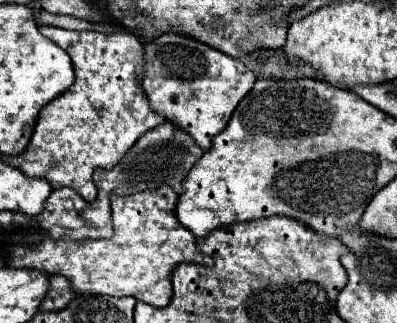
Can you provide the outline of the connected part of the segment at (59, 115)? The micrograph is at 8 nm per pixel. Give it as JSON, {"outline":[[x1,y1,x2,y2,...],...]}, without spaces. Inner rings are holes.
{"outline":[[47,25,39,27,39,31,69,53,75,67,75,83,41,109,33,137,23,151,23,173,45,179,53,189,71,187,91,203,97,197,93,171,97,167,115,167,145,131,165,123,151,111,141,89,143,45,131,33,105,35]]}

